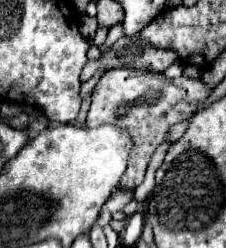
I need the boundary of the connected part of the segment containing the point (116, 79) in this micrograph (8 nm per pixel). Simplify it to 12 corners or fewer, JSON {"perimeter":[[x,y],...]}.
{"perimeter":[[109,69],[87,127],[133,139],[121,187],[143,183],[171,125],[209,97],[199,79]]}

